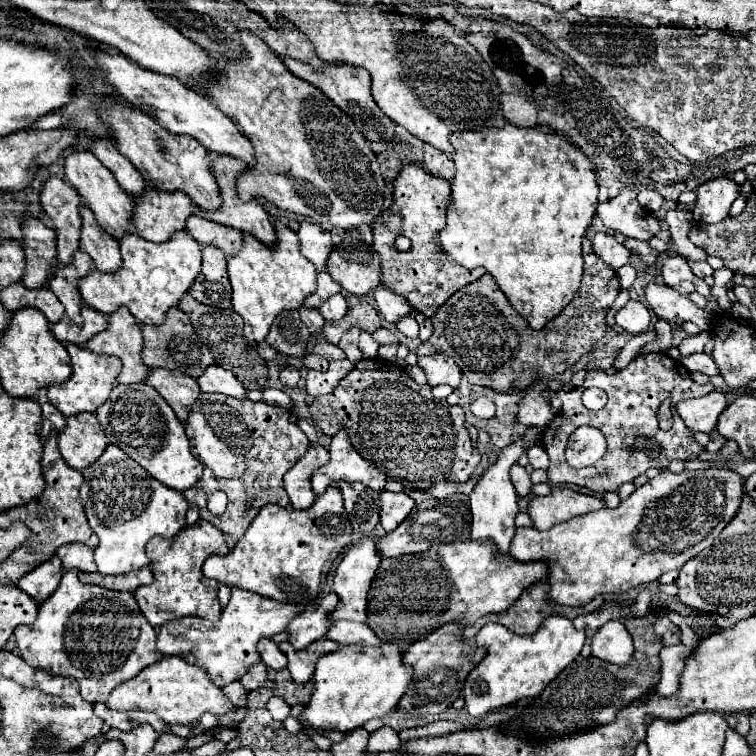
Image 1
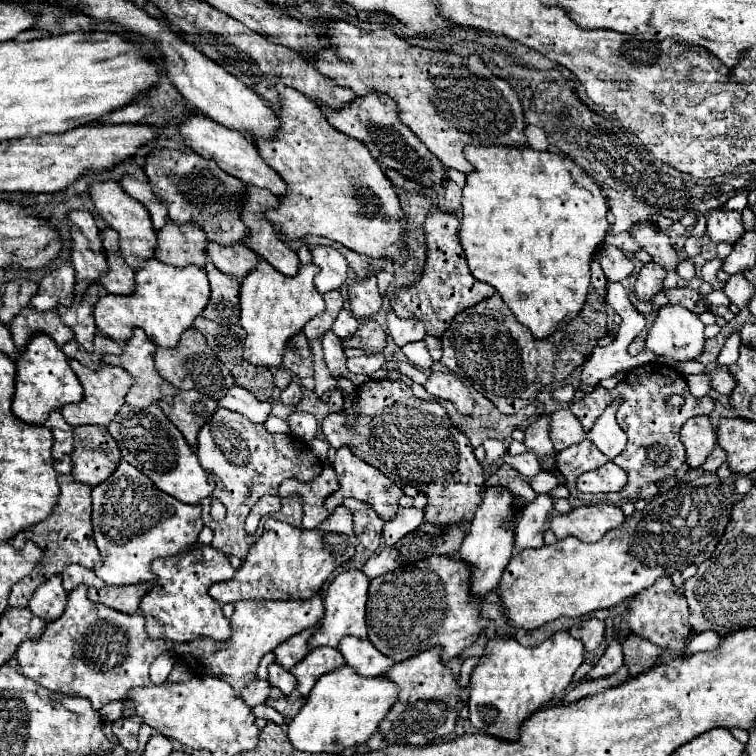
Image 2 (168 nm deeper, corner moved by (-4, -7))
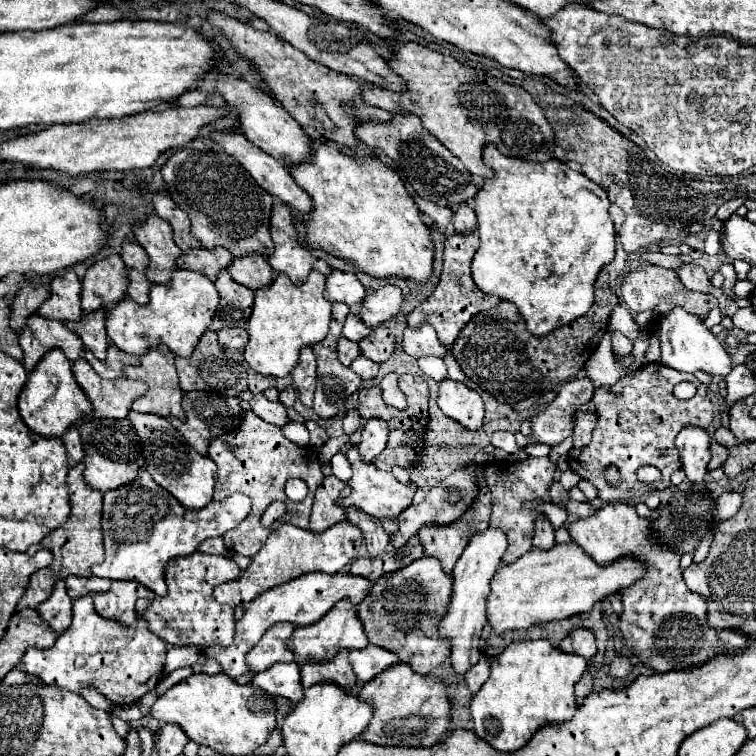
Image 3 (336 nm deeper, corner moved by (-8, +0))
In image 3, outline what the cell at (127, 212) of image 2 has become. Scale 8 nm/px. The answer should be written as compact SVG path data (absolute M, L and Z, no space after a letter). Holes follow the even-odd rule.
M151 215L149 221L135 229L137 243L147 251L151 265L147 269L147 279L151 283L169 283L173 271L177 269L177 259L183 251L173 241L173 231L167 221Z

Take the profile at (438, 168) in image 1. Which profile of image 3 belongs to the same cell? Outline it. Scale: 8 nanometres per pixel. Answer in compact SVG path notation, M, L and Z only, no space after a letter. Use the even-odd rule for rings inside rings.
M463 203L463 207L457 207L457 213L453 215L453 227L455 233L473 233L477 227L477 219L469 203Z

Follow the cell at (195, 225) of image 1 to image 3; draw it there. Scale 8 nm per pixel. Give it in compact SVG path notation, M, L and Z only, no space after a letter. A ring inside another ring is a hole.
M247 255L243 259L235 259L229 267L229 273L237 283L245 285L251 291L265 289L275 281L275 271L261 255Z

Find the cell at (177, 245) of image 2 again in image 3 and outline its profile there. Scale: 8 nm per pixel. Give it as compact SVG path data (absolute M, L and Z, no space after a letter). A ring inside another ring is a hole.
M195 249L179 259L179 269L199 271L199 273L207 275L211 281L215 281L217 275L231 265L231 261L233 261L233 255L227 249L223 249L223 251Z

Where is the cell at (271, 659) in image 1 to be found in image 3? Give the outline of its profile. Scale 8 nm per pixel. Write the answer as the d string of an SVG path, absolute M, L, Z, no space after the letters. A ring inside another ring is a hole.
M277 663L275 667L271 667L271 671L251 677L251 685L275 697L285 697L293 703L299 703L303 699L303 687L297 663Z

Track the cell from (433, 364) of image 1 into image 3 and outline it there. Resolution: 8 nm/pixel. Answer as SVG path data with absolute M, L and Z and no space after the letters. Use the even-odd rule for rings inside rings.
M445 379L439 383L437 405L449 419L457 421L469 431L477 431L483 425L485 409L481 395L459 381Z

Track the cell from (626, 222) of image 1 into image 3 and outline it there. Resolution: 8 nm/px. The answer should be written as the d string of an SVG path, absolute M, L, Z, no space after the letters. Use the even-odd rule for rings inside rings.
M683 263L681 269L677 269L683 285L689 289L689 291L699 291L699 293L709 293L713 291L713 285L705 273L703 267L695 265L695 263Z

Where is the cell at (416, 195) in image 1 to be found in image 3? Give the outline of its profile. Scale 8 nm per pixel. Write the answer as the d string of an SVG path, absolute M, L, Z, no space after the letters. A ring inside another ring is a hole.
M475 233L447 237L441 281L439 281L437 289L433 291L433 295L423 305L419 305L415 311L409 313L407 325L411 329L417 329L423 323L429 323L437 331L443 345L453 345L455 339L459 337L461 329L467 325L467 321L471 321L471 317L475 317L481 311L489 311L501 303L499 297L483 295L483 291L479 291L471 279L471 259L477 249L479 249L479 237Z

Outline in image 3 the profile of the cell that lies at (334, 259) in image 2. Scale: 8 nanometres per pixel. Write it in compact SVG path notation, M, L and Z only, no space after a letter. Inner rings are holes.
M333 271L331 277L327 277L327 285L325 285L325 297L331 303L347 303L351 305L359 305L363 303L367 291L365 287L357 281L355 273L343 273L343 271Z

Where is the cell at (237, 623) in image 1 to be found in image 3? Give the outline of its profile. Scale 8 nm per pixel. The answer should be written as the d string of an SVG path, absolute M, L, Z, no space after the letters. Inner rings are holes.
M307 573L301 575L293 581L287 581L275 589L265 591L263 595L259 595L257 601L253 601L251 605L247 605L245 615L241 621L237 621L237 631L235 631L235 641L229 647L211 647L207 651L209 657L217 659L223 667L223 671L229 677L239 677L243 673L247 673L247 663L243 663L247 651L263 637L263 631L267 631L267 627L287 621L287 623L295 623L299 627L303 625L311 625L317 623L339 599L349 599L353 605L359 605L361 601L365 601L365 597L371 591L371 581L365 577L357 577L351 573Z

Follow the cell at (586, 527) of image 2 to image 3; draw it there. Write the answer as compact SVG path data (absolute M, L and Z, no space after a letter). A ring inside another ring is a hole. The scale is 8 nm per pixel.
M609 503L597 515L579 519L569 525L571 539L595 559L597 565L609 565L623 557L639 559L647 569L645 575L631 587L619 591L623 611L619 615L619 629L631 653L655 673L679 671L699 667L717 655L733 655L735 649L717 637L717 629L707 623L707 599L687 589L679 559L681 553L673 547L663 547L651 541L651 521L635 513L633 505Z

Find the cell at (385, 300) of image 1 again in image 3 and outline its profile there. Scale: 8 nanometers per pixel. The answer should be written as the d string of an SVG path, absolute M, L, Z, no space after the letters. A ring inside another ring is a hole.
M423 325L419 331L407 327L403 333L403 349L407 355L411 355L415 359L427 357L427 355L443 359L447 353L451 353L451 349L439 341L439 337L431 325Z

